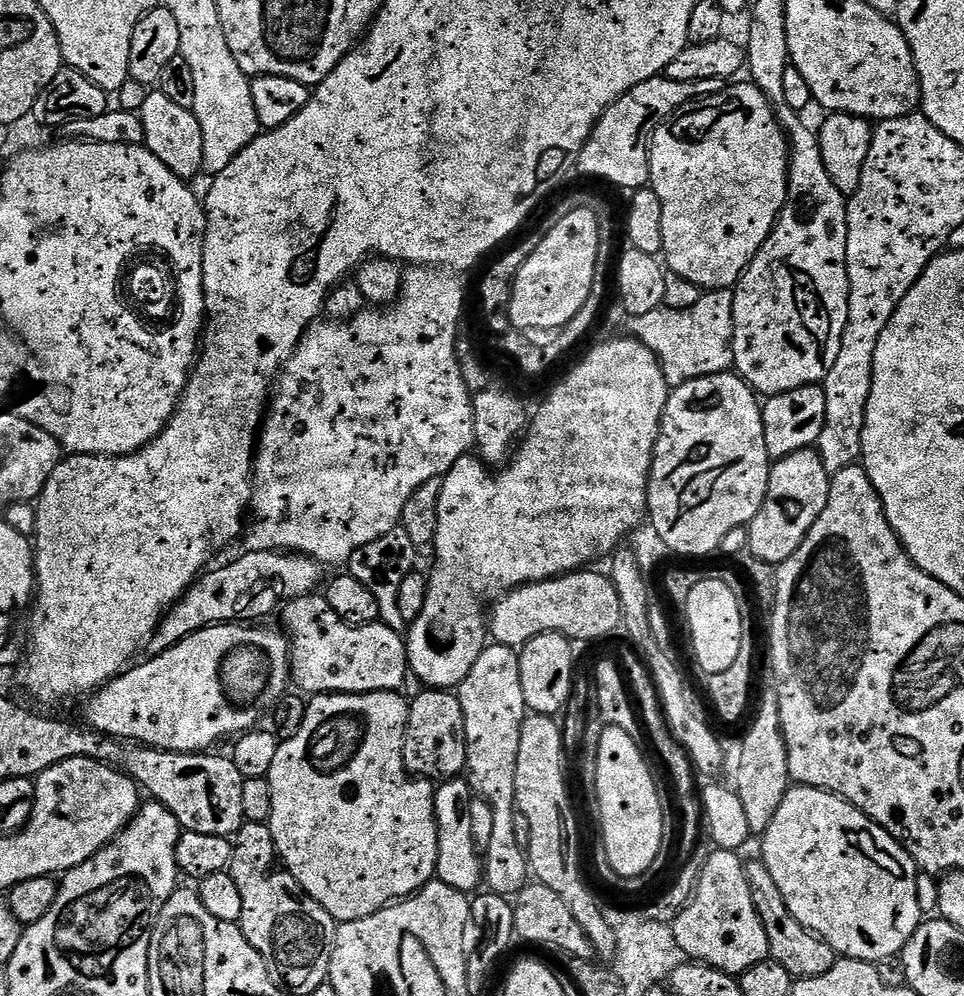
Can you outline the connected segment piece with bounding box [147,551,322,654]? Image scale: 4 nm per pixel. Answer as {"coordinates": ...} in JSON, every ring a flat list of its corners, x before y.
{"coordinates":[[249,552,225,568,213,567,189,588,183,600,160,621,160,629,147,646,147,651,159,654,182,642,190,634,211,624,260,622,263,616,283,609,289,600,313,595,320,584,322,566,298,552]]}

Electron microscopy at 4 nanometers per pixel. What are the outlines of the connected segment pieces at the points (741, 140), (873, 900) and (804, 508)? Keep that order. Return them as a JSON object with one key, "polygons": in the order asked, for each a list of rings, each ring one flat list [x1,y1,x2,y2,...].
{"polygons":[[[751,82,735,84,721,87,720,91,715,92,713,96,697,99,679,114,673,116,667,124,660,125,660,129,652,135,652,147,648,150,650,187,654,194,658,194,658,202,662,202,663,263,673,277,675,277,674,275,681,276,686,283,693,284,698,288,697,290,735,289,742,273,750,266,750,262,756,257,758,250,762,250,766,238,770,238,770,234,776,229,776,219,780,217,780,212,788,200,788,161,790,159,788,134,778,122,776,112,772,109,772,104,762,90,758,90]],[[789,787,786,798,782,798,782,806,778,806,778,814,774,814,774,822,770,822,770,826,764,831,762,843,764,843,764,853,762,853,764,865,766,870,770,870,770,878,774,878,778,890,782,890,782,898,786,898,786,906,790,906,790,914,794,914,794,918,798,918,798,922,802,922,806,930,825,940,835,950,837,957,869,962,881,962,880,960,888,960,891,956,899,957,910,942,910,938,920,929,922,915,918,906,916,863,888,831,875,824,866,814,862,814,862,810,855,808,844,797,836,796,833,792,824,792,820,788]],[[807,448,798,450,786,458,775,461,768,483,768,497,764,500,762,510,748,525,749,553,753,552,764,564,778,566,802,546,806,534,810,534,810,526,818,522,818,514,826,510,826,502,830,494,832,481,830,473,822,462,819,451]]]}

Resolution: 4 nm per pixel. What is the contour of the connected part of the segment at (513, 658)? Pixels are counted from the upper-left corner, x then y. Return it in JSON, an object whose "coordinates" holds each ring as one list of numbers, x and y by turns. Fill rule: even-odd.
{"coordinates":[[489,643,478,654,478,662,460,683,458,695,462,712,466,714,468,767,466,779,479,799,488,801,494,810,494,831,490,846,483,853,484,884,495,896,515,898,530,883,528,853,518,844,516,833,516,787,518,742,526,715,523,700,522,673,519,670,520,652,505,644]]}

